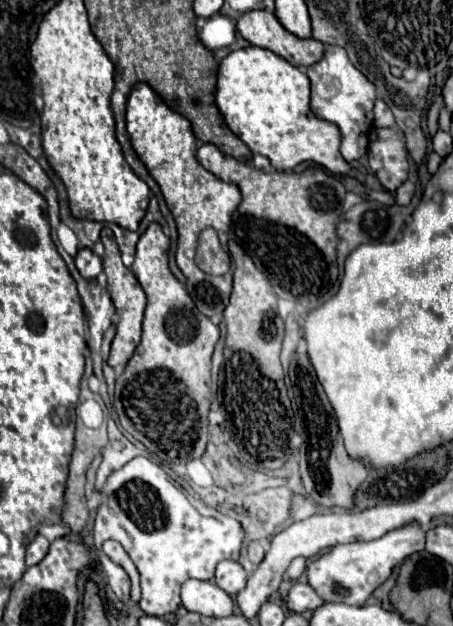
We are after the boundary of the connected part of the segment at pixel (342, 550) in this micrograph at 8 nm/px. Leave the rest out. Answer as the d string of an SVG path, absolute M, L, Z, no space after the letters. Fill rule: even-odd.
M412 523L402 529L394 529L376 541L354 541L346 545L336 545L328 555L314 559L308 565L308 585L324 597L326 603L346 603L360 607L372 595L376 587L380 587L392 573L396 565L400 565L408 555L424 549L424 531L420 525Z

